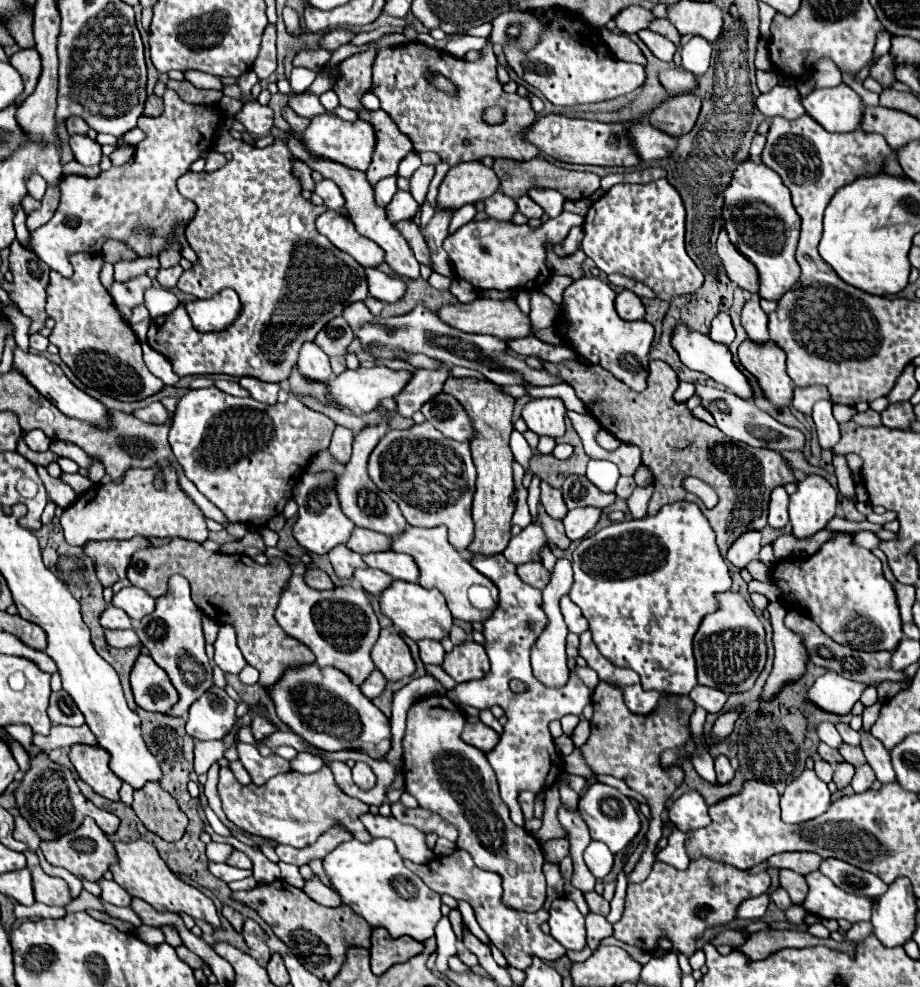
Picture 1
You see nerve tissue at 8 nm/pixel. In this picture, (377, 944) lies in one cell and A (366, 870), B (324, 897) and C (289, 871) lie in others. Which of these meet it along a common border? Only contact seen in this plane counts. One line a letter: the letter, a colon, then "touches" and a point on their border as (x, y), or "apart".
A: touches (398, 937)
B: apart
C: apart

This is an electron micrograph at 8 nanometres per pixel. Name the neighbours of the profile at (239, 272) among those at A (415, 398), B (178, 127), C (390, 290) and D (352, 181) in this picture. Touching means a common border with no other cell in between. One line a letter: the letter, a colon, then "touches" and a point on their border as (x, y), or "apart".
A: apart
B: touches (188, 199)
C: touches (366, 281)
D: touches (285, 144)

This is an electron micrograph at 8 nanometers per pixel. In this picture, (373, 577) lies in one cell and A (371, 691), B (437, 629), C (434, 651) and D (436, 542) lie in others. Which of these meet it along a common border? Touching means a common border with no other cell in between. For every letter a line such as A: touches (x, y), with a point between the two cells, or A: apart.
A: apart
B: touches (385, 587)
C: apart
D: apart

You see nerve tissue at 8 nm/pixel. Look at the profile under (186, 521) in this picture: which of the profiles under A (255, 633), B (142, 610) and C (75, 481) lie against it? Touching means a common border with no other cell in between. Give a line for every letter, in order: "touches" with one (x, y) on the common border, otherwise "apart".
A: touches (187, 539)
B: apart
C: touches (86, 490)

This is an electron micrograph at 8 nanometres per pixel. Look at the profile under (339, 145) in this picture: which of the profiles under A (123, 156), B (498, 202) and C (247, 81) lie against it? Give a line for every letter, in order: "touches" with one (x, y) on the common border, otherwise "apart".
A: apart
B: apart
C: apart

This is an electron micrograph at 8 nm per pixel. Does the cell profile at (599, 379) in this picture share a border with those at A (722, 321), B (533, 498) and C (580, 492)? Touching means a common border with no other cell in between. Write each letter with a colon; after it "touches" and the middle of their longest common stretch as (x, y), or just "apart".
A: apart
B: apart
C: apart

